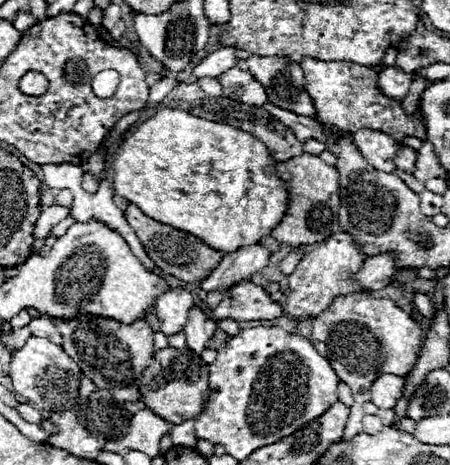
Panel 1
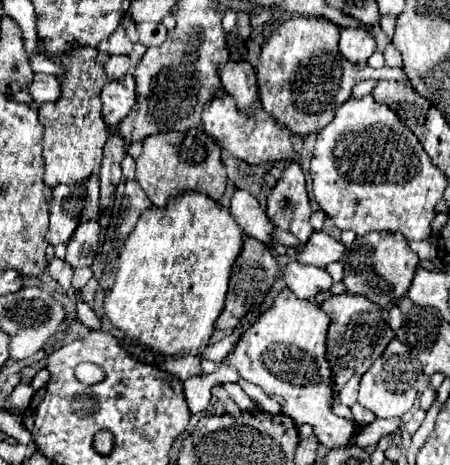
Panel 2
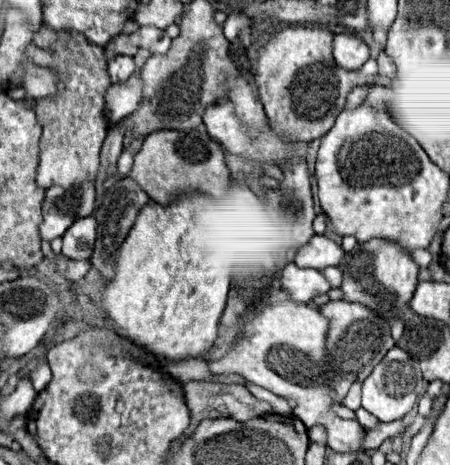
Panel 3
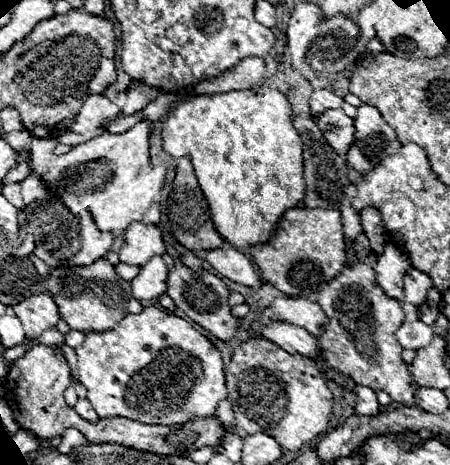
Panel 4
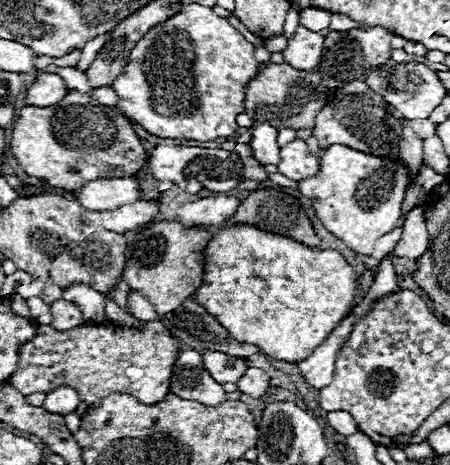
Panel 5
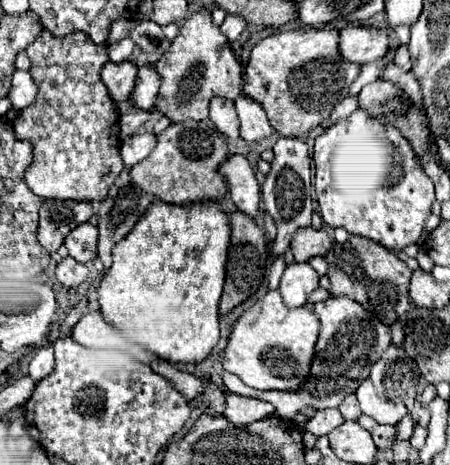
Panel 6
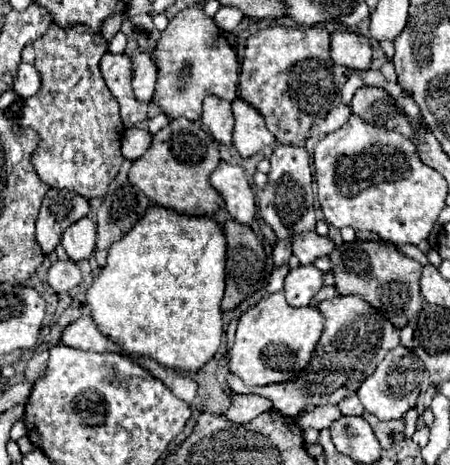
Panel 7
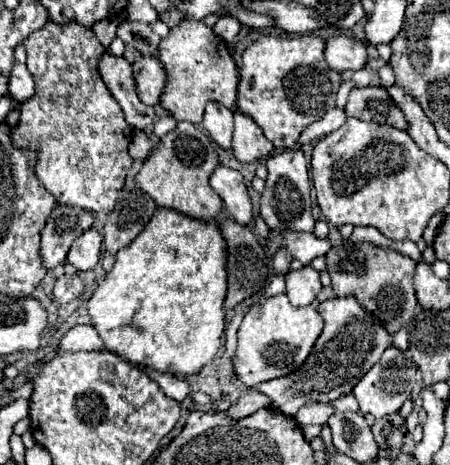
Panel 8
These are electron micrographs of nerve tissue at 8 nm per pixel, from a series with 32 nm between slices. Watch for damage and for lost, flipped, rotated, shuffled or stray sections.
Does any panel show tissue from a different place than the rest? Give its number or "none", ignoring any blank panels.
none

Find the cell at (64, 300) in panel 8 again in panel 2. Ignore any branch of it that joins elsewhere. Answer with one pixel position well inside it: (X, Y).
(80, 277)

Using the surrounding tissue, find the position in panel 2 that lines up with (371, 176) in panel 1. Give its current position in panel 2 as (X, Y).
(140, 100)

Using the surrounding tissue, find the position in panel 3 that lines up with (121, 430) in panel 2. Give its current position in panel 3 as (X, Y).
(119, 435)

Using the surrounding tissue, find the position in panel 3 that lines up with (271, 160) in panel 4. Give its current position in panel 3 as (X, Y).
(153, 258)

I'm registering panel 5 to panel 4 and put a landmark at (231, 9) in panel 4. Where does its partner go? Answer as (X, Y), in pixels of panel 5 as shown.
(370, 404)

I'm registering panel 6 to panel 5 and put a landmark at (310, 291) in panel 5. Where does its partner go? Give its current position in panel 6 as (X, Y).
(177, 315)

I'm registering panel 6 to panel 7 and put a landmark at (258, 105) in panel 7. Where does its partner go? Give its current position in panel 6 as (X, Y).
(260, 105)

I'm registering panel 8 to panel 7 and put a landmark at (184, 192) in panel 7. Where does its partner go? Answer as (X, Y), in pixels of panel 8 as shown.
(188, 192)

